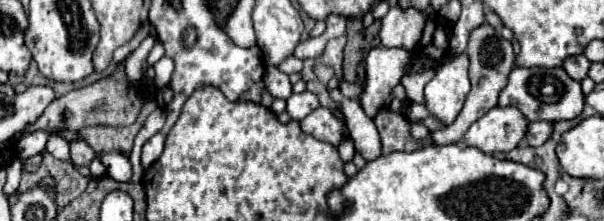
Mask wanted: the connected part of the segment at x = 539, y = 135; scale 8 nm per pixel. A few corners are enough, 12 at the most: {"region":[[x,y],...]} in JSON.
{"region":[[530,123],[526,141],[540,147],[552,135],[552,123]]}

